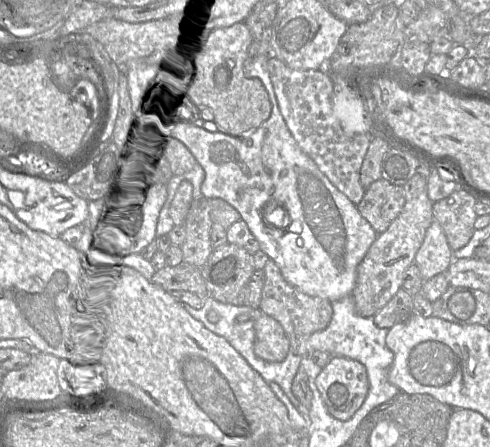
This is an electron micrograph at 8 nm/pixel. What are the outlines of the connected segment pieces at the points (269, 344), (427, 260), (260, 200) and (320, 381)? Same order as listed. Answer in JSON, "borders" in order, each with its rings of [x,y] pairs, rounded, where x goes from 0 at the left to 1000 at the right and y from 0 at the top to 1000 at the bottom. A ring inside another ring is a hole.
{"borders":[[[[539,698],[520,709],[518,790],[545,810],[573,810],[592,787],[590,758],[573,725]]],[[[886,492],[869,517],[845,588],[857,604],[863,626],[871,629],[910,609],[922,586],[924,562],[916,553],[902,508]]],[[[555,58],[539,67],[537,78],[533,81],[533,87],[531,87],[531,98],[533,98],[531,125],[512,143],[498,141],[498,150],[496,150],[500,172],[527,174],[535,183],[547,210],[551,230],[553,230],[553,255],[551,255],[551,262],[529,286],[524,286],[516,295],[506,298],[502,302],[469,304],[449,293],[429,295],[420,291],[418,286],[406,284],[398,280],[396,275],[392,275],[392,264],[386,264],[386,253],[384,253],[384,264],[376,266],[378,273],[367,273],[363,271],[363,266],[351,266],[345,262],[345,253],[341,255],[335,248],[337,237],[333,237],[327,230],[327,221],[329,221],[329,215],[333,221],[351,224],[351,228],[357,228],[357,221],[361,219],[365,219],[369,226],[376,226],[380,221],[378,217],[378,159],[373,157],[371,145],[369,148],[341,148],[341,145],[333,145],[331,141],[324,141],[312,134],[269,134],[261,139],[255,145],[255,150],[251,150],[251,154],[255,157],[255,163],[261,174],[263,206],[265,206],[271,239],[276,246],[276,262],[286,264],[312,293],[324,293],[337,300],[341,306],[361,315],[363,320],[367,320],[373,329],[378,329],[382,336],[386,336],[392,342],[392,347],[402,358],[404,367],[414,376],[418,385],[418,400],[410,416],[412,436],[420,443],[451,443],[463,450],[469,459],[473,459],[490,477],[494,490],[502,497],[502,501],[506,503],[506,510],[510,512],[514,523],[520,528],[520,532],[529,541],[531,557],[537,564],[541,564],[551,575],[551,579],[561,584],[561,588],[571,600],[580,624],[590,635],[594,635],[596,640],[604,642],[606,647],[610,647],[612,651],[629,660],[669,669],[671,673],[682,676],[706,662],[716,660],[727,638],[731,593],[737,588],[747,566],[751,564],[753,555],[757,553],[761,541],[767,537],[771,523],[759,510],[753,497],[745,488],[741,488],[739,481],[733,477],[729,468],[729,459],[724,459],[718,450],[714,450],[706,436],[694,430],[676,409],[676,405],[667,398],[667,394],[649,376],[645,365],[624,342],[620,342],[614,336],[608,320],[602,315],[592,293],[588,291],[582,277],[582,271],[569,246],[567,228],[563,221],[563,213],[557,199],[555,181],[553,181],[547,148],[545,148],[547,130],[551,123],[553,74],[555,74]],[[549,450],[563,450],[571,459],[576,459],[584,468],[586,481],[590,483],[590,501],[594,494],[606,494],[614,503],[614,517],[610,521],[604,521],[604,519],[592,517],[590,508],[586,512],[576,512],[576,510],[565,512],[557,508],[555,503],[547,501],[537,488],[537,465],[541,456]]],[[[676,799],[643,857],[667,919],[694,942],[720,933],[753,875],[747,821],[727,805],[700,799]]]]}

